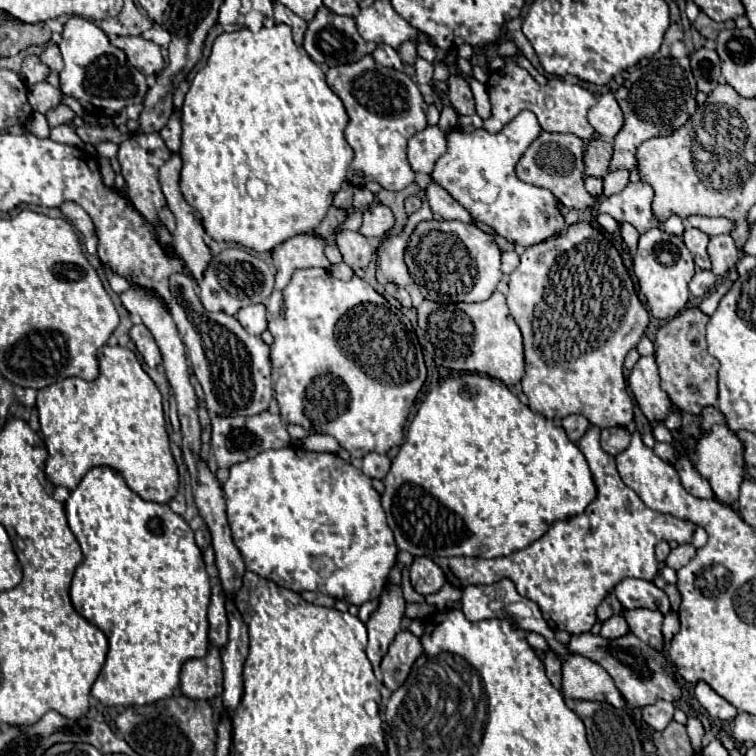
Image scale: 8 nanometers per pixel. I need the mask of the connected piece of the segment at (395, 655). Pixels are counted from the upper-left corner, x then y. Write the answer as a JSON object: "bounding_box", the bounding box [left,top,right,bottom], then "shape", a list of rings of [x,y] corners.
{"bounding_box":[381,631,423,691],"shape":[[[399,631],[393,643],[389,645],[387,655],[381,661],[385,687],[395,691],[407,679],[411,665],[421,653],[423,653],[423,647],[419,637],[415,637],[411,631]]]}

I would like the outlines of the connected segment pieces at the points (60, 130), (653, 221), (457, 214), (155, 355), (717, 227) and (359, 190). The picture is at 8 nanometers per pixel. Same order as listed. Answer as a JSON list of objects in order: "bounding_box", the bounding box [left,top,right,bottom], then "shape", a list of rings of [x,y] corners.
[{"bounding_box":[51,127,85,147],"shape":[[[53,127],[51,129],[51,139],[63,145],[71,145],[71,147],[85,147],[85,143],[75,135],[75,131],[71,131],[71,127]]]},{"bounding_box":[597,181,659,233],"shape":[[[639,181],[629,183],[621,193],[601,197],[597,211],[609,213],[617,223],[631,223],[639,233],[645,233],[659,223],[659,219],[653,215],[651,201],[653,189],[647,183]]]},{"bounding_box":[425,181,471,223],"shape":[[[431,181],[425,187],[427,193],[427,203],[431,207],[431,211],[435,211],[437,215],[441,215],[443,219],[459,219],[463,223],[471,223],[471,215],[467,215],[467,209],[463,209],[459,203],[455,203],[455,199],[435,181]]]},{"bounding_box":[131,325,161,369],"shape":[[[133,325],[133,329],[131,329],[131,341],[135,343],[137,351],[143,355],[145,363],[151,369],[161,363],[161,351],[159,351],[153,335],[149,333],[149,329],[145,325]]]},{"bounding_box":[687,215,735,235],"shape":[[[691,215],[687,217],[687,223],[691,227],[701,229],[707,235],[721,235],[721,233],[729,233],[735,225],[729,219],[711,219],[711,217],[701,217],[701,215]]]},{"bounding_box":[353,187,373,207],"shape":[[[355,187],[355,201],[353,207],[369,207],[373,201],[373,193],[367,187]]]}]

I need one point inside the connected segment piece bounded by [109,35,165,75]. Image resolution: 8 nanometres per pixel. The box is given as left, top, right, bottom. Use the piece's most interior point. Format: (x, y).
(145, 55)

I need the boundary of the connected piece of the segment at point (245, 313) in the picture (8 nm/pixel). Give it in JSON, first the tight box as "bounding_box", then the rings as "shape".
{"bounding_box":[237,305,267,335],"shape":[[[255,305],[255,307],[243,307],[243,311],[237,313],[237,321],[243,325],[243,329],[251,335],[261,335],[267,329],[267,317],[265,317],[265,307]]]}

